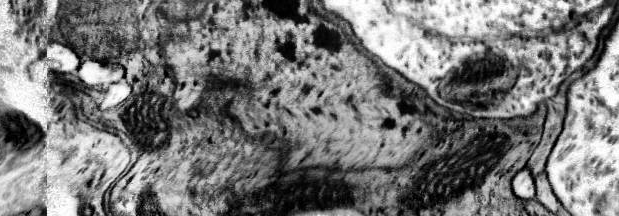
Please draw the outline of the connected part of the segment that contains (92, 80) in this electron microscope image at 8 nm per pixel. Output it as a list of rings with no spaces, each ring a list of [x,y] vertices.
[[[86,60],[80,66],[80,80],[86,86],[108,86],[112,82],[118,82],[120,78],[124,78],[124,68],[120,64],[112,66],[112,64],[98,64],[94,60]]]

